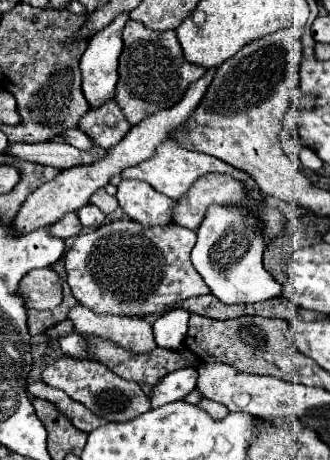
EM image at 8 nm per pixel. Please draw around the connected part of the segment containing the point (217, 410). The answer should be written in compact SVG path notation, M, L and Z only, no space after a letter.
M202 398L200 402L198 402L198 408L206 408L208 410L208 414L214 418L214 420L222 420L222 416L226 416L228 414L228 410L222 406L222 404L216 404L216 402L212 402L212 400L206 400L206 398Z

